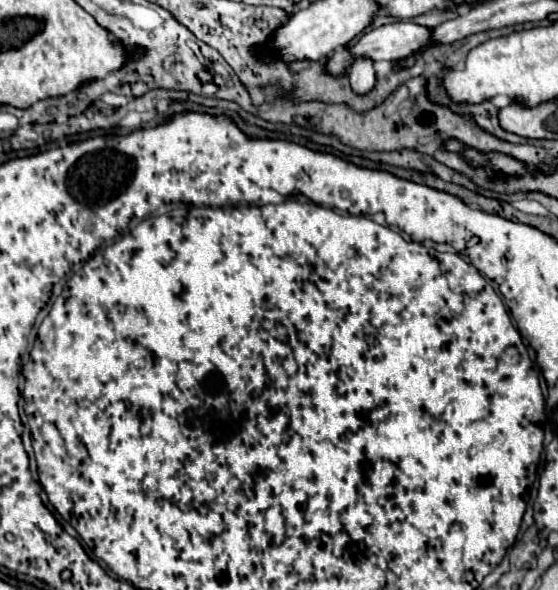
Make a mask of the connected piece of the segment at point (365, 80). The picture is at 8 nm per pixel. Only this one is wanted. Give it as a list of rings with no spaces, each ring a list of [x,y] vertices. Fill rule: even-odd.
[[[355,57],[349,67],[349,81],[355,93],[367,93],[375,85],[375,67],[369,57]]]

